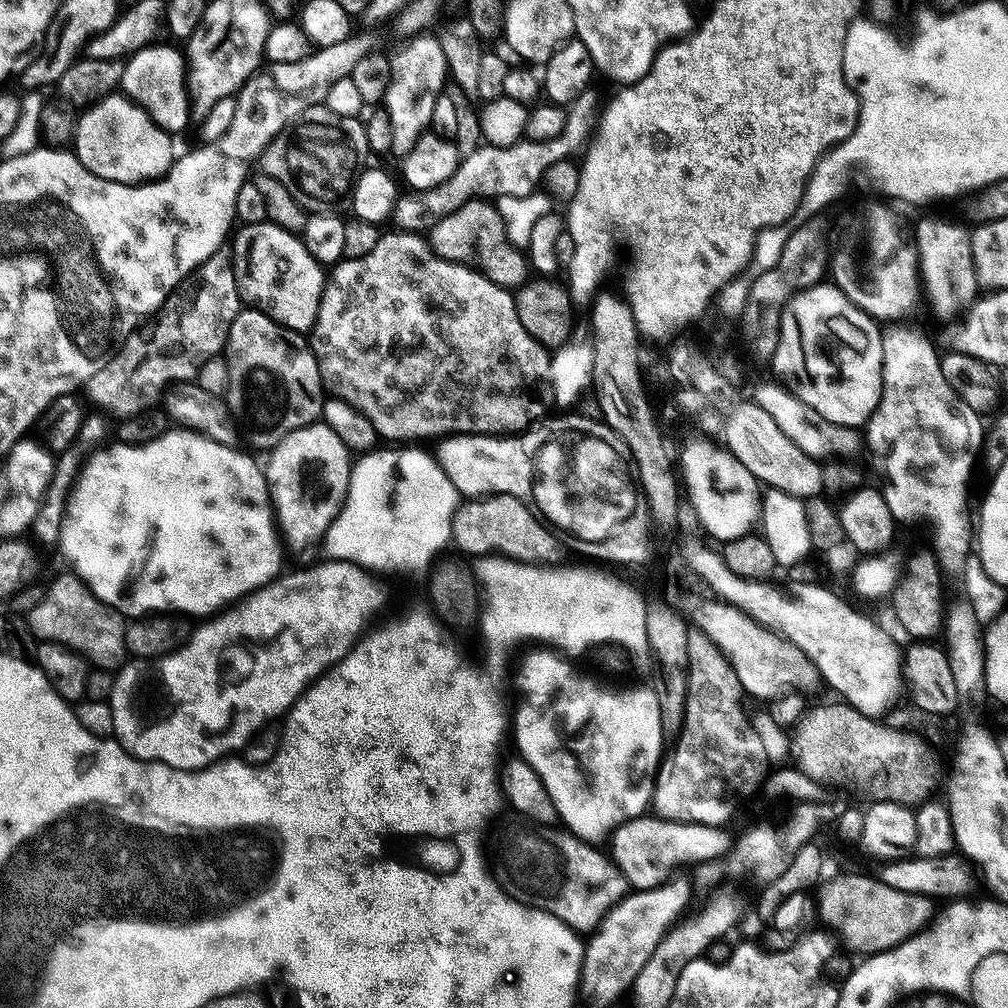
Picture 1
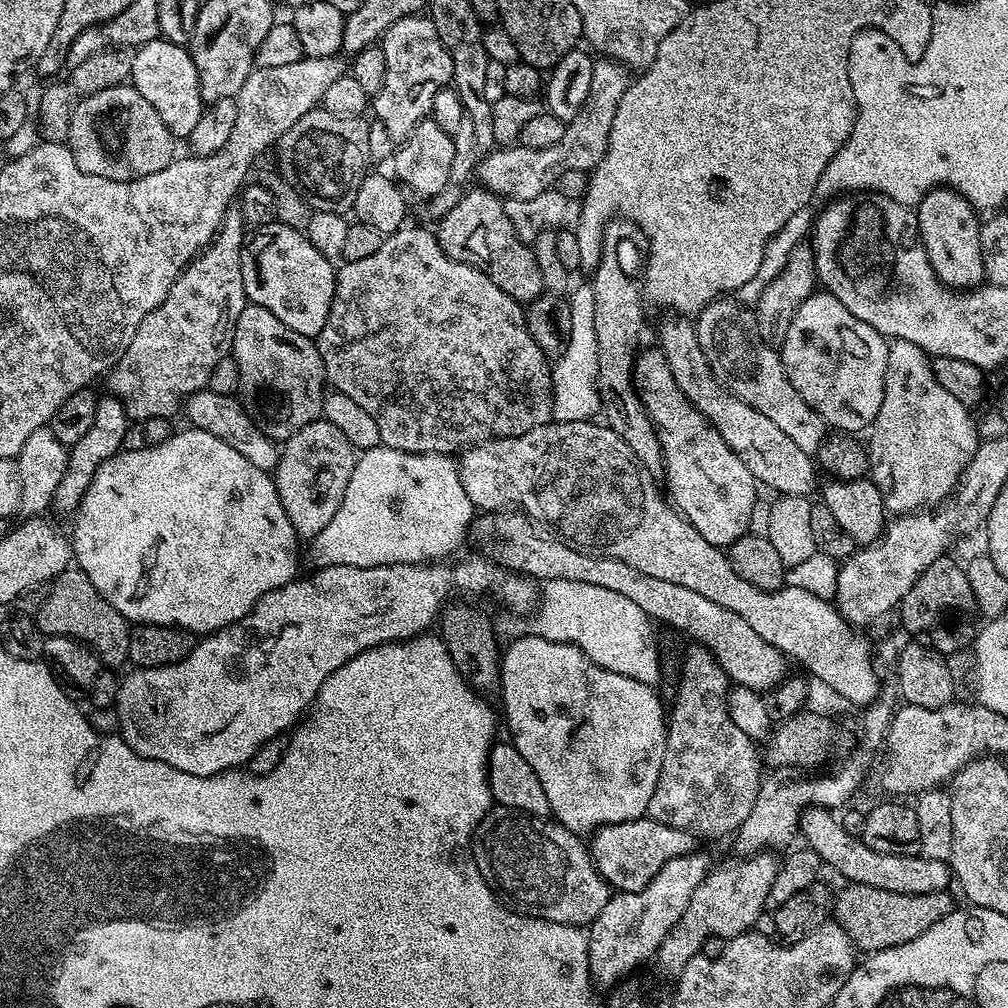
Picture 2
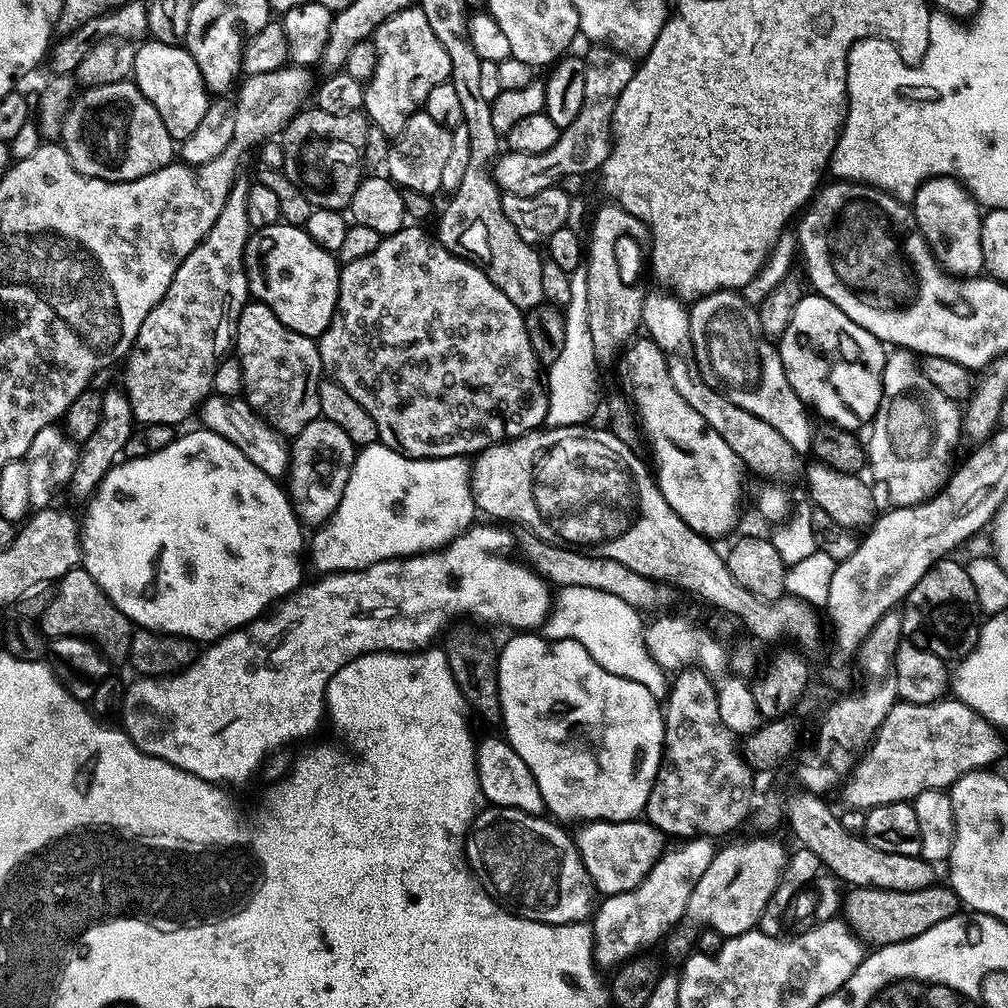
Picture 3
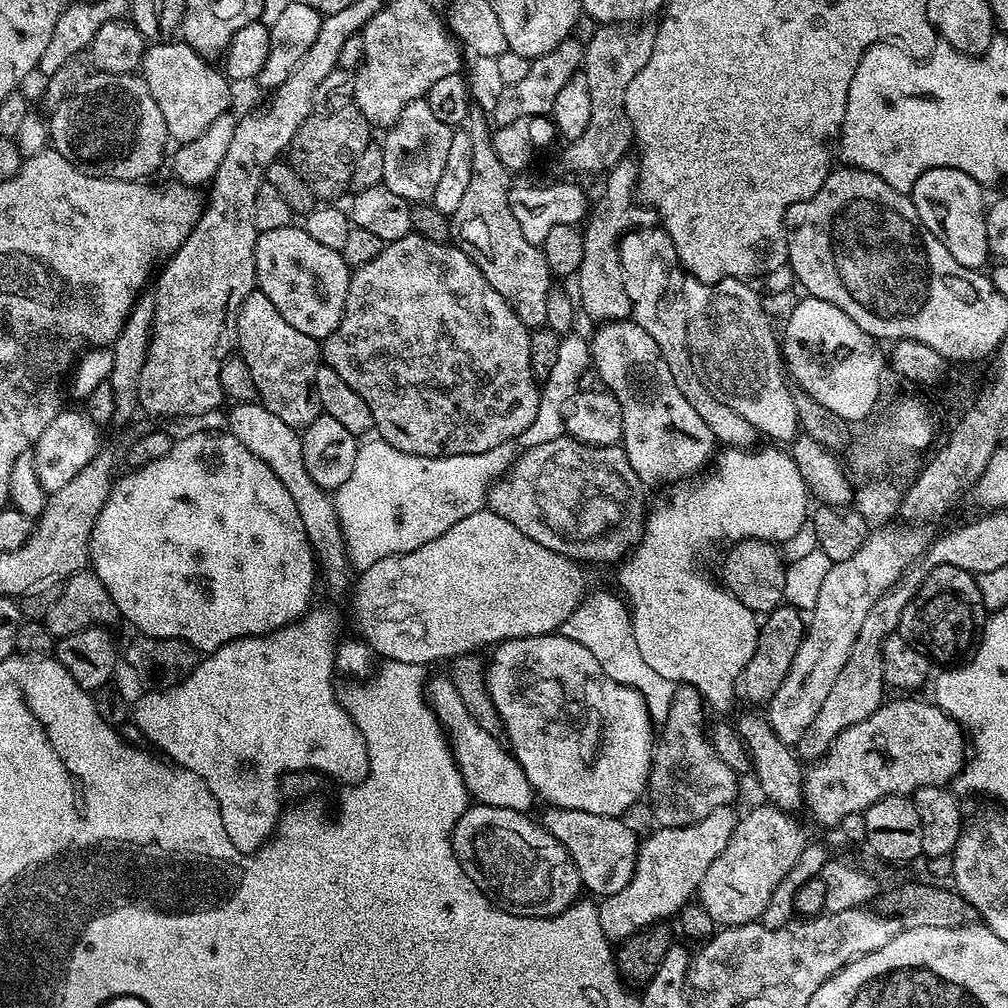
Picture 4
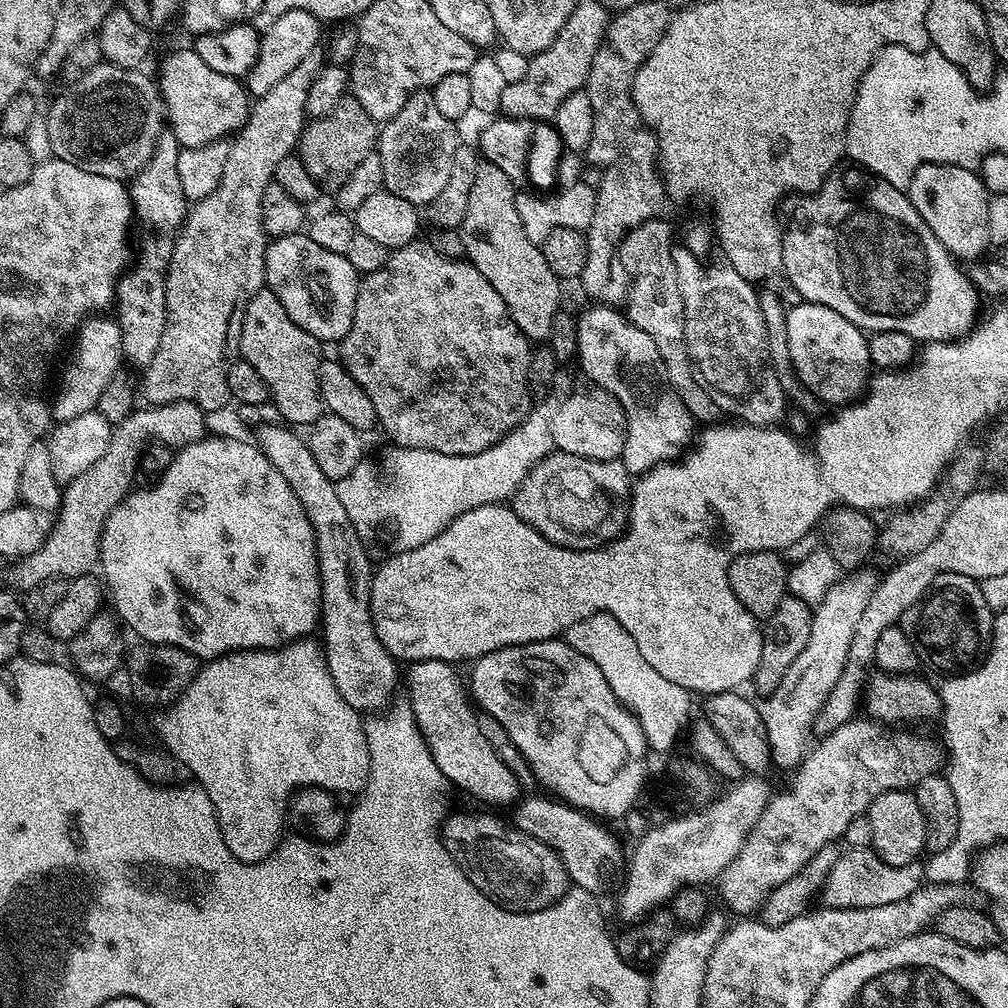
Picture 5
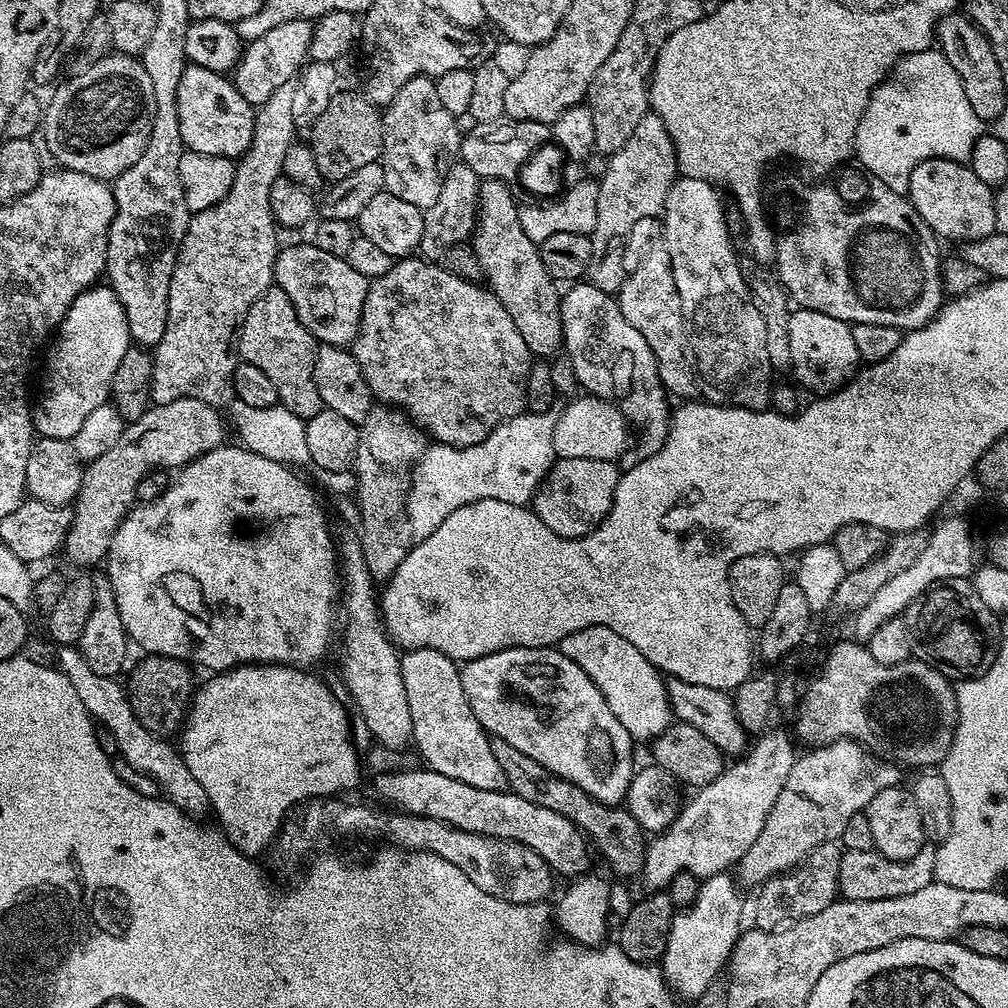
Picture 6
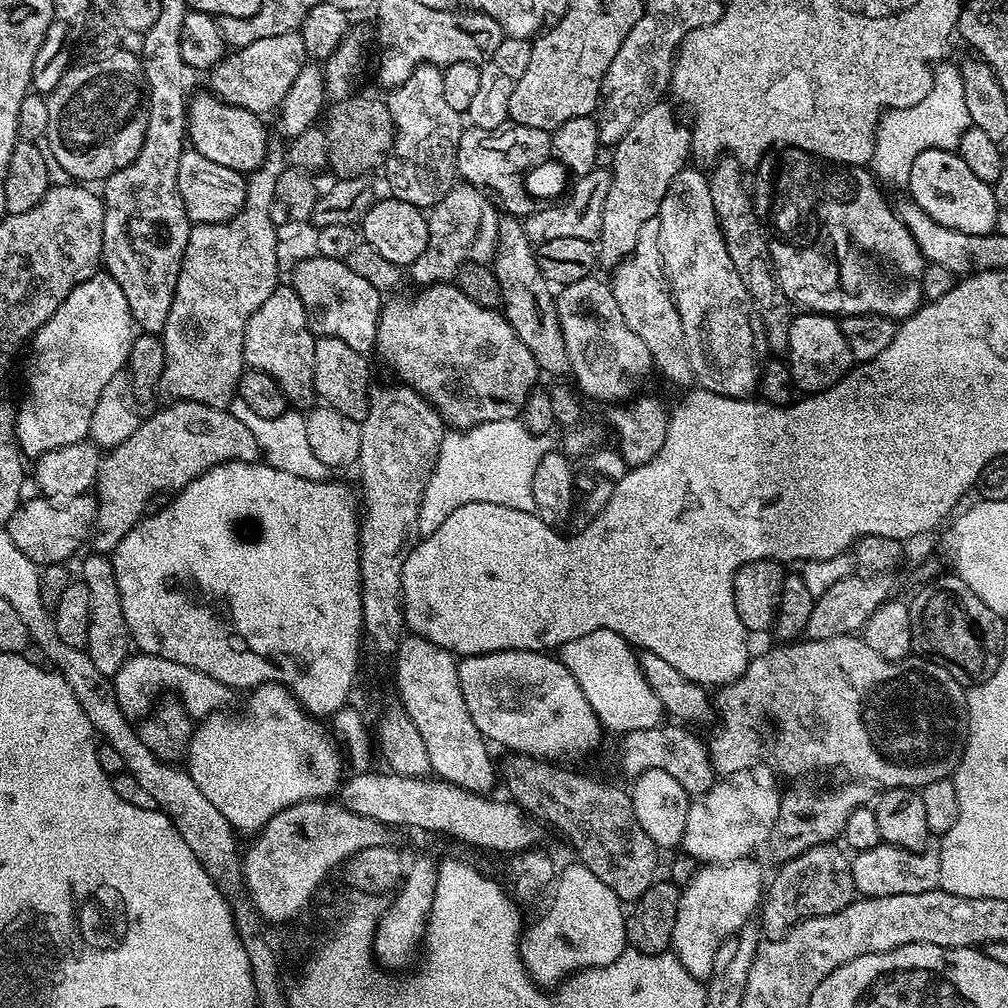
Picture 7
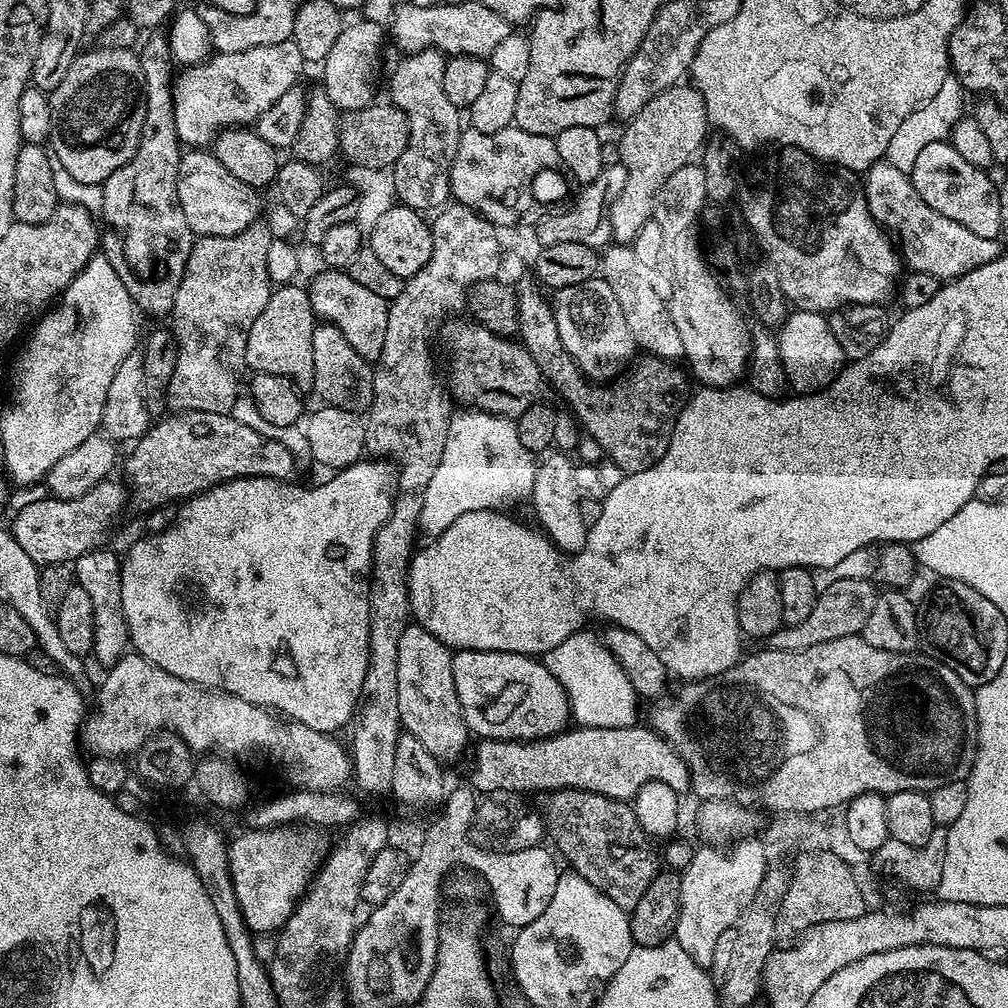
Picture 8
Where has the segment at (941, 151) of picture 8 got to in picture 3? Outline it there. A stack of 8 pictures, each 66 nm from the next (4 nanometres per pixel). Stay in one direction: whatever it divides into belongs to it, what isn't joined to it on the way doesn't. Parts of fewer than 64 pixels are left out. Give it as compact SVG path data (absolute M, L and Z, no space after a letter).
M933 176L924 181L916 192L915 200L911 201L912 213L916 216L916 227L932 247L936 259L943 265L945 271L953 276L979 276L984 272L984 259L982 258L982 219L981 205L976 203L971 192L955 176Z

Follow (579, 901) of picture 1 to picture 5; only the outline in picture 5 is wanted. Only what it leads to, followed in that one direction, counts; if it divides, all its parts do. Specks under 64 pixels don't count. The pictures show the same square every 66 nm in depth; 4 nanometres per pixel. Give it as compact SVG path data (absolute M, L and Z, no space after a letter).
M449 815L438 829L440 841L446 850L458 862L460 869L501 908L509 908L511 912L537 912L556 904L568 893L570 881L566 874L566 866L562 866L560 855L549 844L538 842L525 832L519 832L511 823L499 820L496 816L452 816Z

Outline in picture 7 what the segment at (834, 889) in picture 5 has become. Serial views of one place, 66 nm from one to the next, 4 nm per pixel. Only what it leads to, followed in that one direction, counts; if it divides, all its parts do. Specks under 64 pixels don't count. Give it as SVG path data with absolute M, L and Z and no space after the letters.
M882 842L870 850L855 853L851 862L854 886L861 897L886 898L894 894L926 894L935 892L940 887L942 862L940 849L936 846L921 848L915 852Z

